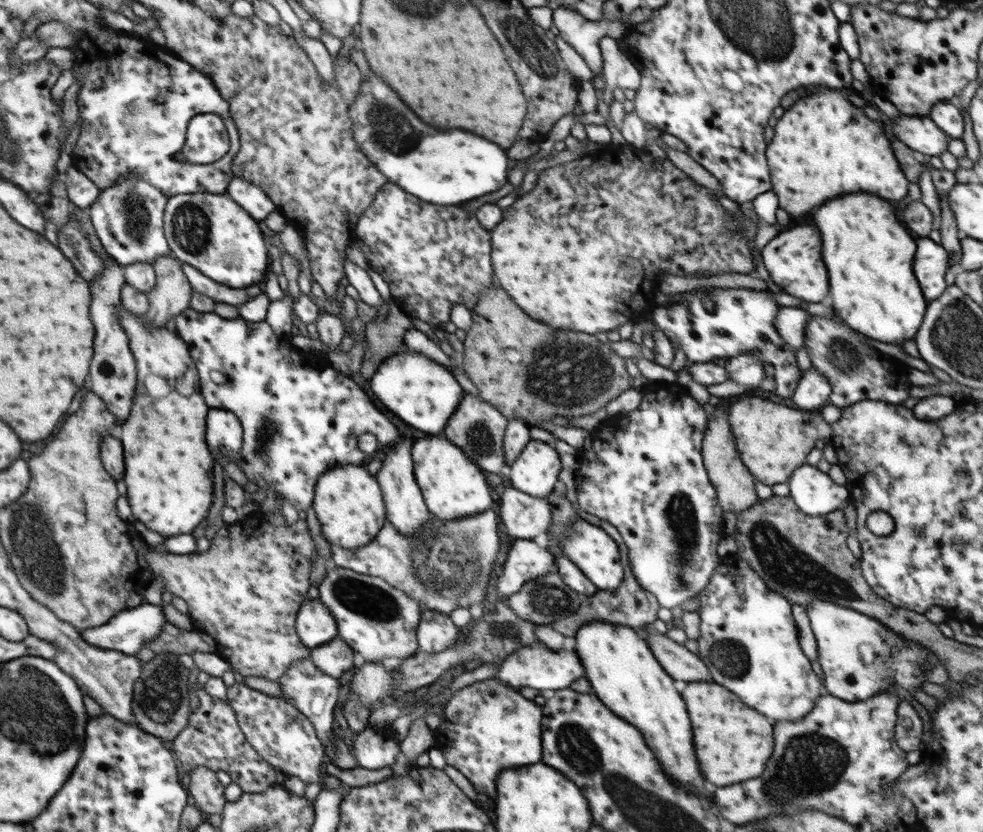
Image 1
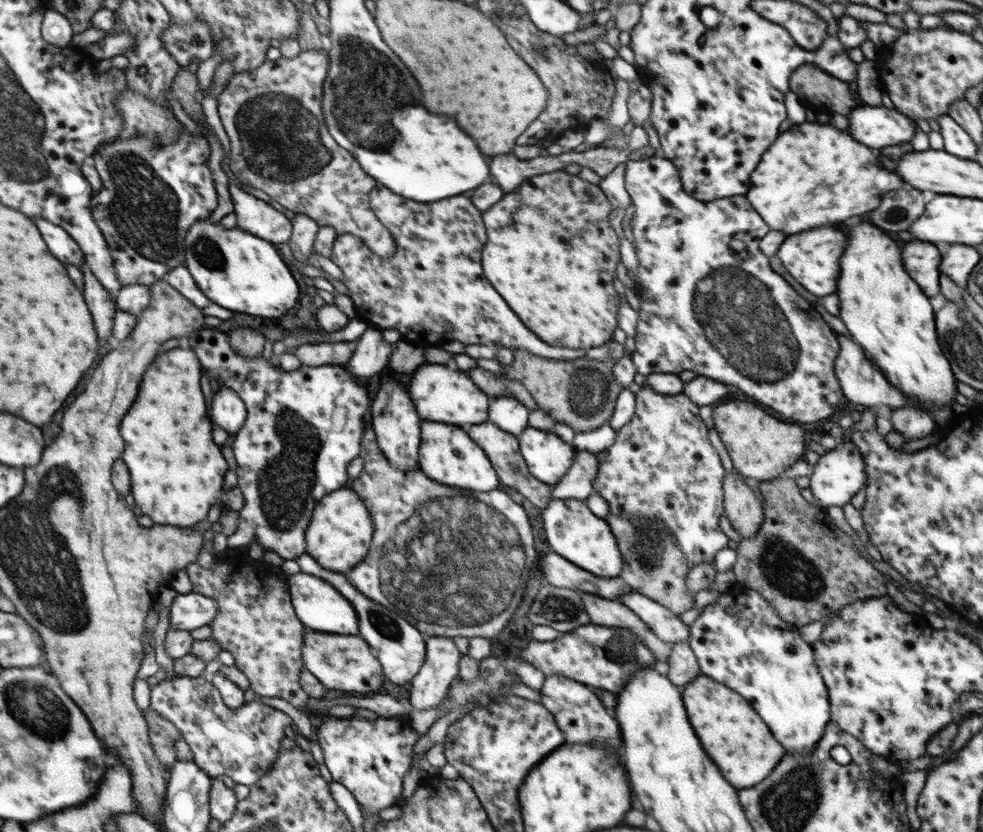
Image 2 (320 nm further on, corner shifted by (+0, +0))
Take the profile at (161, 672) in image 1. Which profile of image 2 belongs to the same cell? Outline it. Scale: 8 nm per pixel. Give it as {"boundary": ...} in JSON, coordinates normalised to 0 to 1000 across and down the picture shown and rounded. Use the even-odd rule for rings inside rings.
{"boundary":[[[152,851],[144,856],[151,867],[152,887],[155,891],[156,901],[166,919],[174,921],[180,913],[177,892],[181,889],[184,880],[158,853]]]}

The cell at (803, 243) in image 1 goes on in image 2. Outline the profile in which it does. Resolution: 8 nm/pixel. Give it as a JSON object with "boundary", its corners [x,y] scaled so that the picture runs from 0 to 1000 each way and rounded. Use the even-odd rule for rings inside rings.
{"boundary":[[[830,274],[816,281],[802,284],[791,298],[791,310],[800,320],[800,325],[828,356],[842,356],[850,351],[852,332],[855,332],[855,308],[861,300],[861,281],[848,274]]]}

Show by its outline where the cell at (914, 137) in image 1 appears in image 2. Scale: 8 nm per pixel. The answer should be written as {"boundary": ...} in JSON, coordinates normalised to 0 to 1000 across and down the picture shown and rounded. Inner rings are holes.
{"boundary":[[[873,127],[862,137],[862,142],[865,161],[885,178],[926,172],[931,160],[924,139],[899,127]]]}

